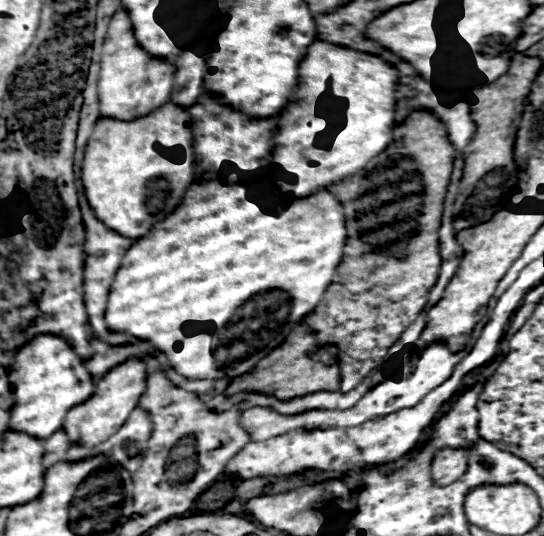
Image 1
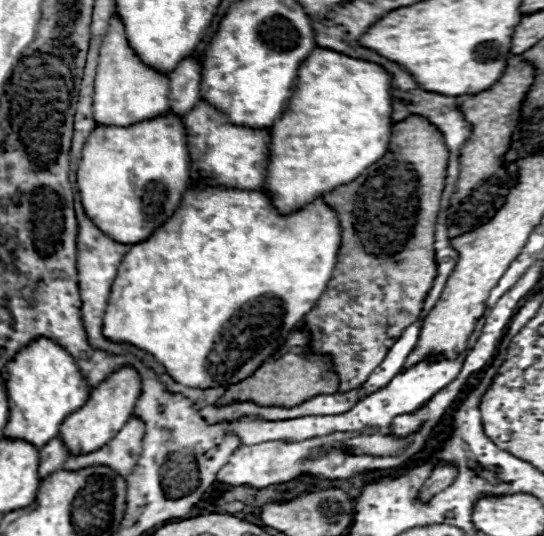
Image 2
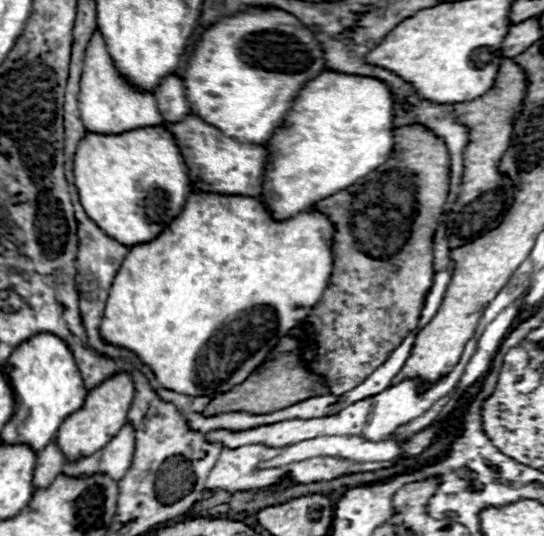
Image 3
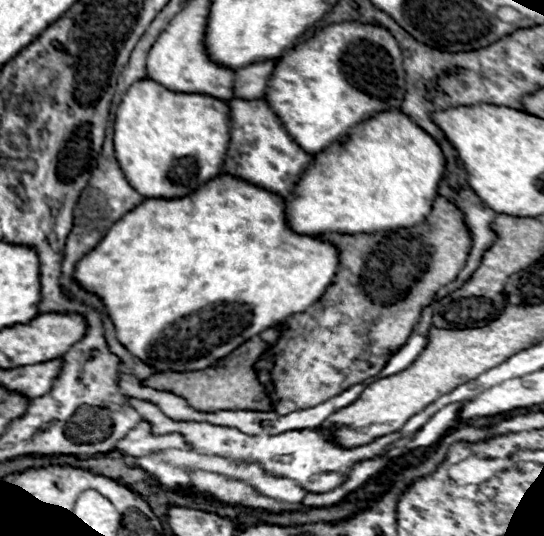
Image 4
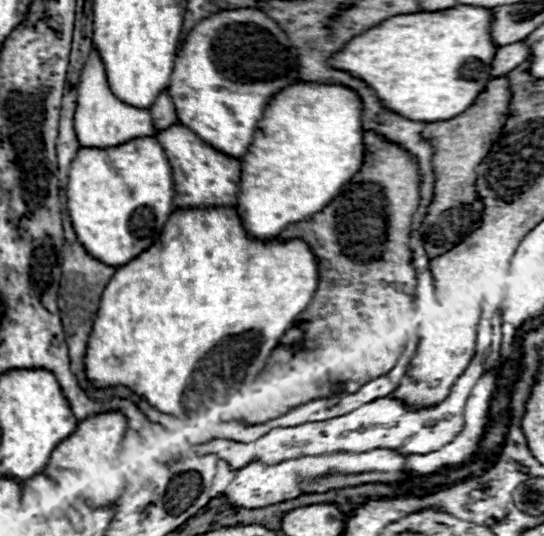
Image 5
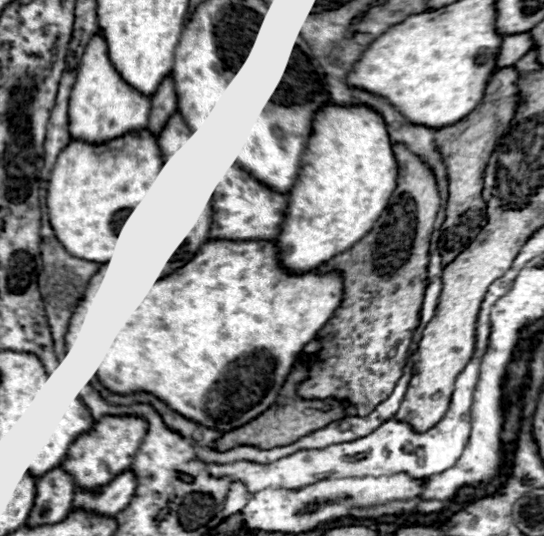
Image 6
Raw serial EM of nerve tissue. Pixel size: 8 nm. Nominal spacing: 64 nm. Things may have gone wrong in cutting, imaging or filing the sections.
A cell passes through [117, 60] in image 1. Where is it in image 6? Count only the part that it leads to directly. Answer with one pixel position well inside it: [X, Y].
[99, 104]

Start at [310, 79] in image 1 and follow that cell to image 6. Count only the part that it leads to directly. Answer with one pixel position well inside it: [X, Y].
[348, 181]

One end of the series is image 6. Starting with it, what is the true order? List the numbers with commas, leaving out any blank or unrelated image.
6, 5, 4, 3, 2, 1

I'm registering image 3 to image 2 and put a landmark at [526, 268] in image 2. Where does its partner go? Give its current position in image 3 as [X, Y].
[528, 278]

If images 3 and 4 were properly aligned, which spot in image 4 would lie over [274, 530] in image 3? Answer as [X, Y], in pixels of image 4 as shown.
[175, 522]

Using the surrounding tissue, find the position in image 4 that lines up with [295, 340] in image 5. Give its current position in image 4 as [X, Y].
[267, 339]

